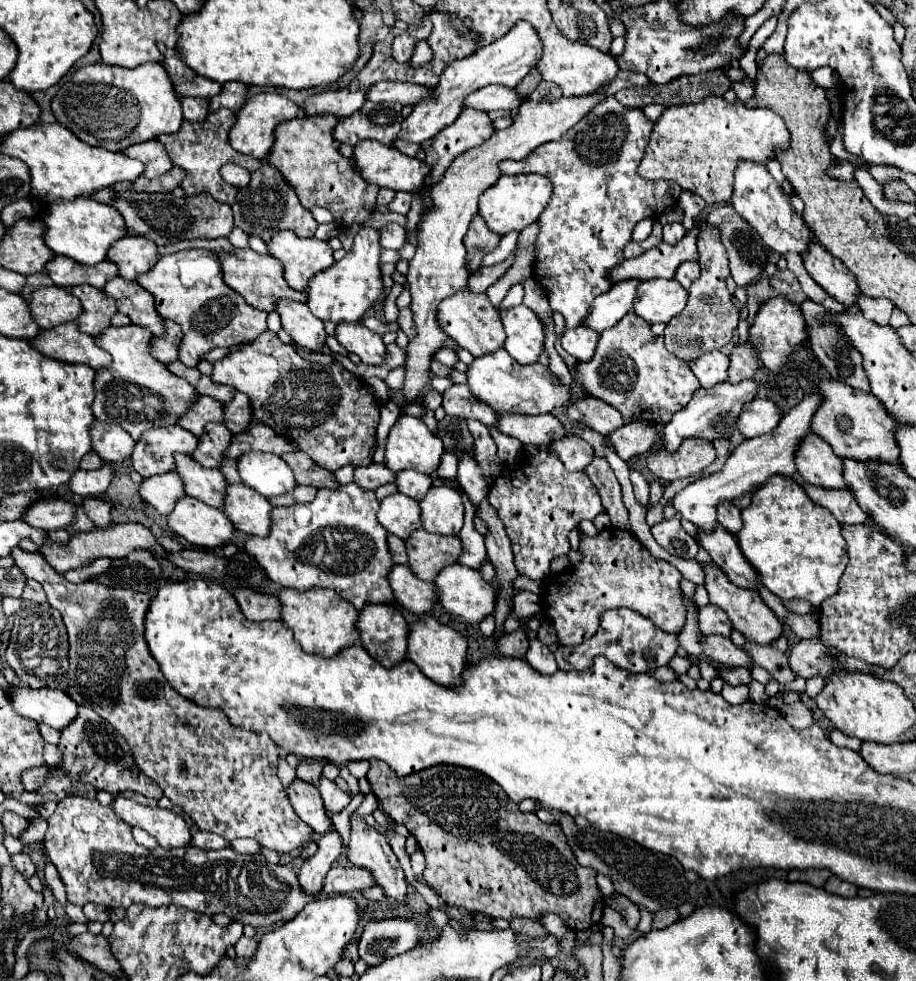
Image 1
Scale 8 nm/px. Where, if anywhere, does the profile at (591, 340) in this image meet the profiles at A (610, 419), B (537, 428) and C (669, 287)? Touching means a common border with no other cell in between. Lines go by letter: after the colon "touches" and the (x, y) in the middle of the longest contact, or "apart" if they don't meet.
A: apart
B: apart
C: apart

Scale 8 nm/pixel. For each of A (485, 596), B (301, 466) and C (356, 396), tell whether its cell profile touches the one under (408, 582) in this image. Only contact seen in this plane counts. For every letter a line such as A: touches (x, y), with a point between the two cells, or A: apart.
A: touches (438, 594)
B: apart
C: apart

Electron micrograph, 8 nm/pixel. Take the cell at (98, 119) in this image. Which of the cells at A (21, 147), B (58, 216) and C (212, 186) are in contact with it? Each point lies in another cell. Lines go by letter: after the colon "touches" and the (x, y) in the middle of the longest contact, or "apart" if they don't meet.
A: touches (85, 141)
B: apart
C: touches (174, 132)

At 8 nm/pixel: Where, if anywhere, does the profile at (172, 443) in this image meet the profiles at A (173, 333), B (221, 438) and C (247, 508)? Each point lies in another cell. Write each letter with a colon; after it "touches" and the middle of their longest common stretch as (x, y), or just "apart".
A: apart
B: touches (196, 446)
C: apart

